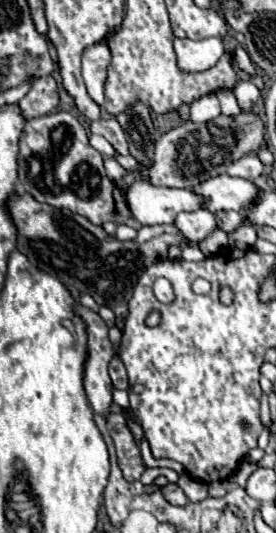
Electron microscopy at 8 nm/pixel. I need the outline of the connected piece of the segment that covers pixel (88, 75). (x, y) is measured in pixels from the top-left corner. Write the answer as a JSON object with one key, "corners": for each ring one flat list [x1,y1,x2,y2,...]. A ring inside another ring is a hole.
{"corners":[[96,42,88,46,82,54,82,76,88,88,88,94,94,102,100,106,104,104,104,82,106,82,106,70,110,64,110,48,104,42]]}

